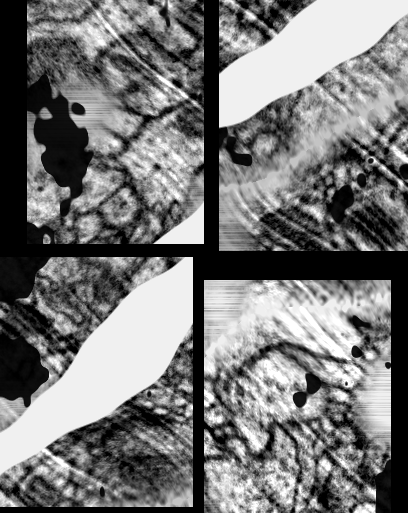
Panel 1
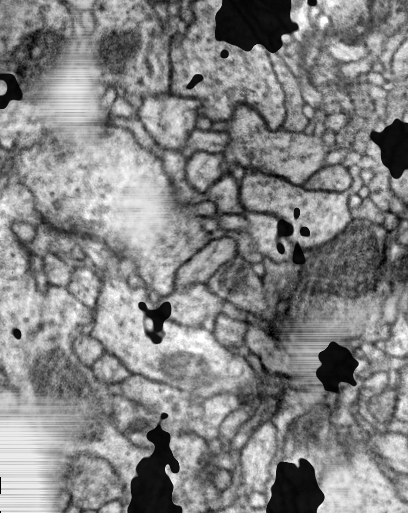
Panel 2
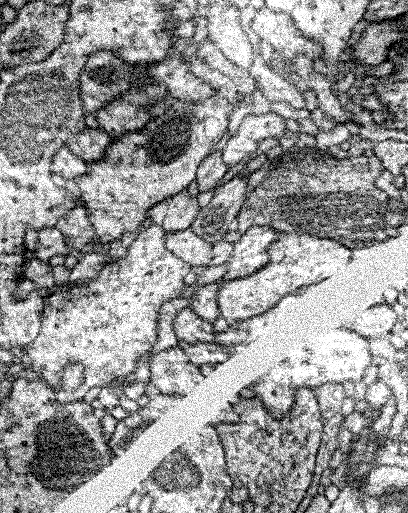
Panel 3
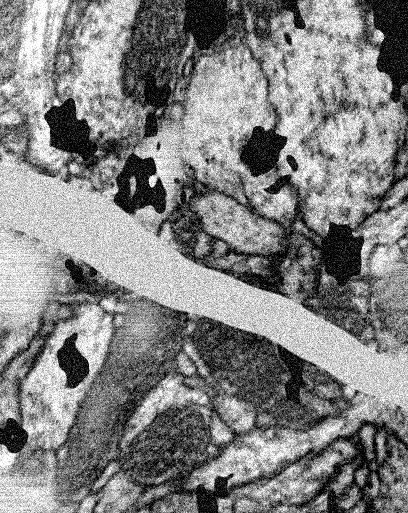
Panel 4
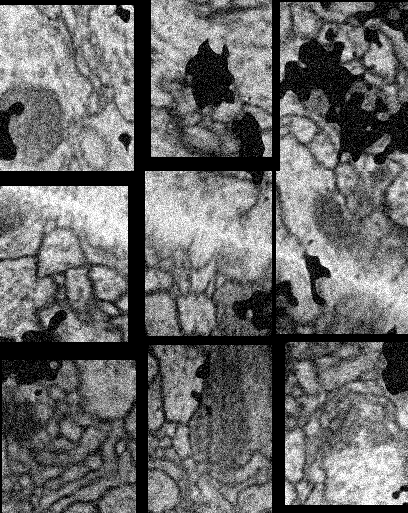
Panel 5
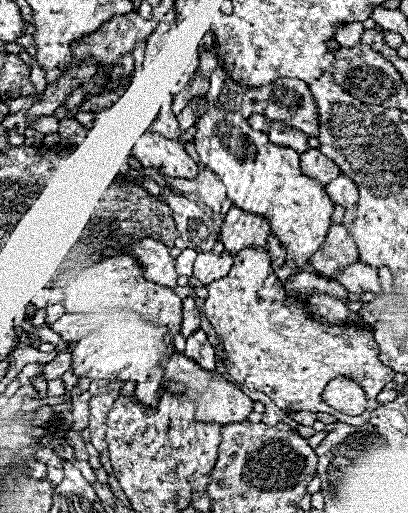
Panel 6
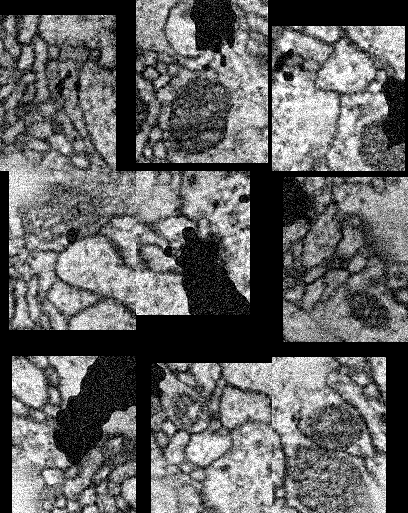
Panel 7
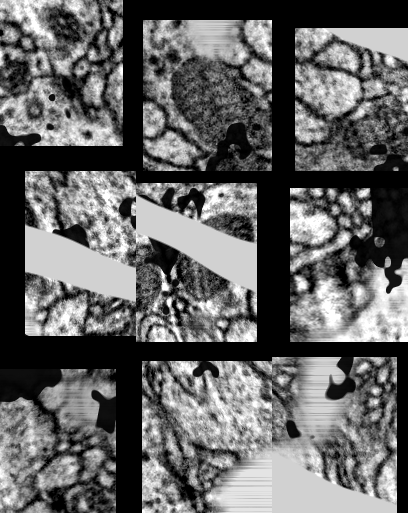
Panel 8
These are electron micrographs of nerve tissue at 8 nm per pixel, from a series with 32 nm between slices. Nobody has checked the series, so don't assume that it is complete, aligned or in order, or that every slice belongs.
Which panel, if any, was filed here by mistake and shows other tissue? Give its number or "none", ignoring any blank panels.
4

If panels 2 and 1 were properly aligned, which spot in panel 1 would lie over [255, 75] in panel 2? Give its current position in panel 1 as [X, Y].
[277, 489]

